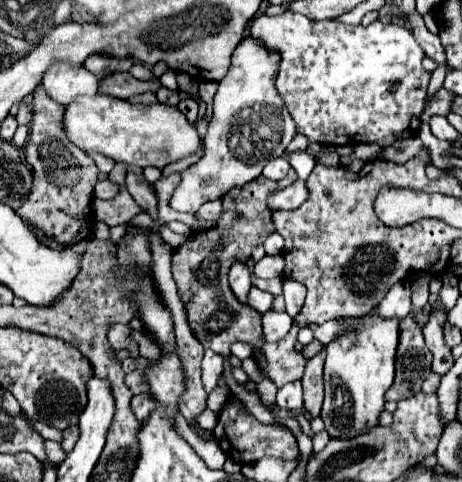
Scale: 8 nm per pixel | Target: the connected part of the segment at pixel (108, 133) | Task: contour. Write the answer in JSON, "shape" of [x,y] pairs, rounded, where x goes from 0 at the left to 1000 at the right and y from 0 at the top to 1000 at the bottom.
{"shape":[[[169,203],[143,220],[139,266],[147,286],[186,315],[212,315],[247,336],[273,336],[303,349],[355,349],[403,324],[416,324],[433,303],[433,282],[407,245],[364,216],[277,216],[273,207],[234,203]]]}

